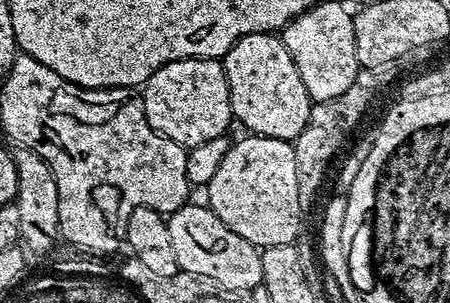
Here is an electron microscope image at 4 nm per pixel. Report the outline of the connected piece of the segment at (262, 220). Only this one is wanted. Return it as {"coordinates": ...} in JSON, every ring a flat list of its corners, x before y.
{"coordinates":[[252,133,244,137,246,139,234,142,223,161,219,161,219,169,215,169,215,177,211,177,207,185,207,206,232,231,239,233,239,237,251,241,258,249,296,244,303,212,299,205,292,142]]}

